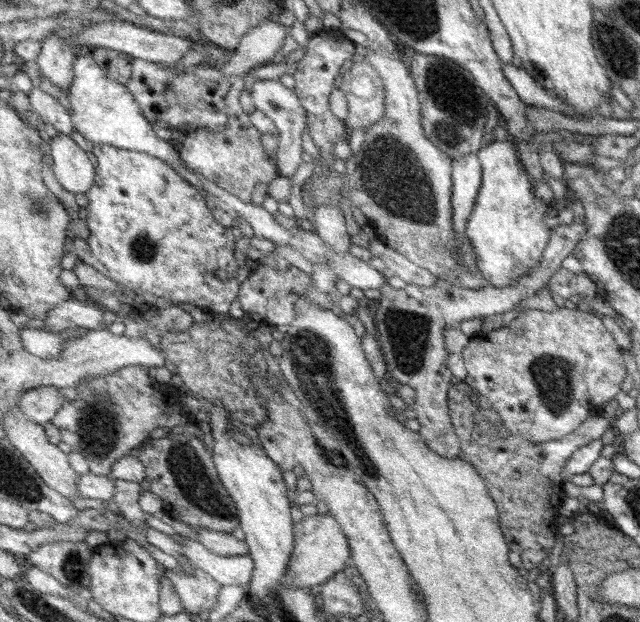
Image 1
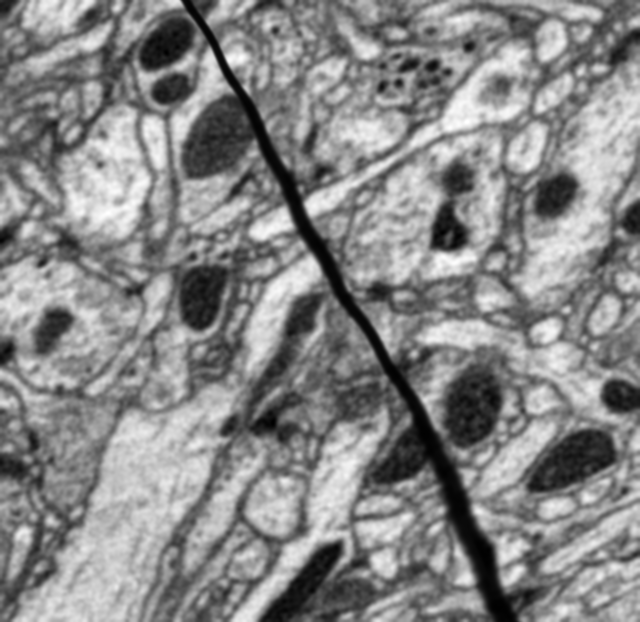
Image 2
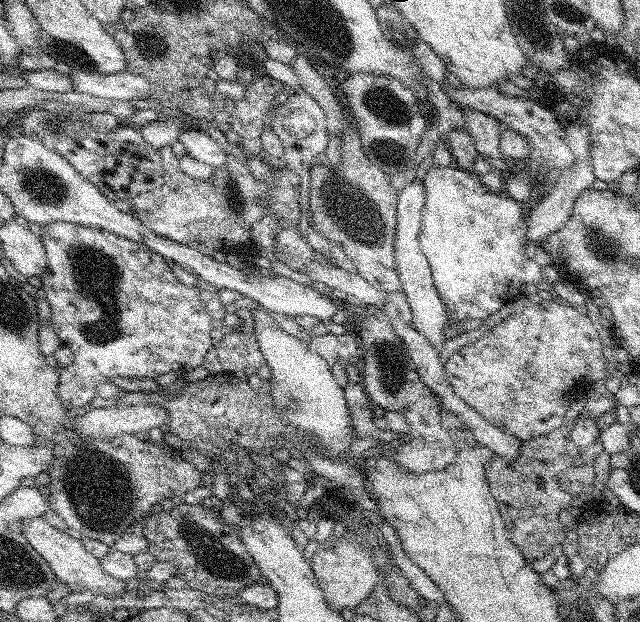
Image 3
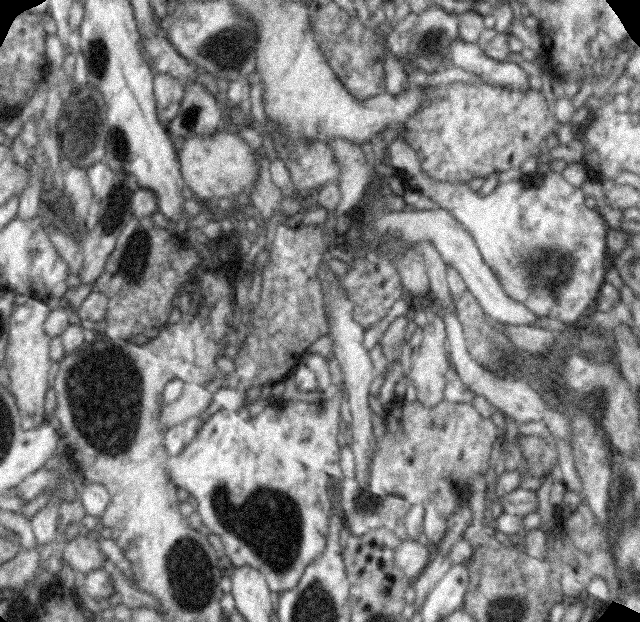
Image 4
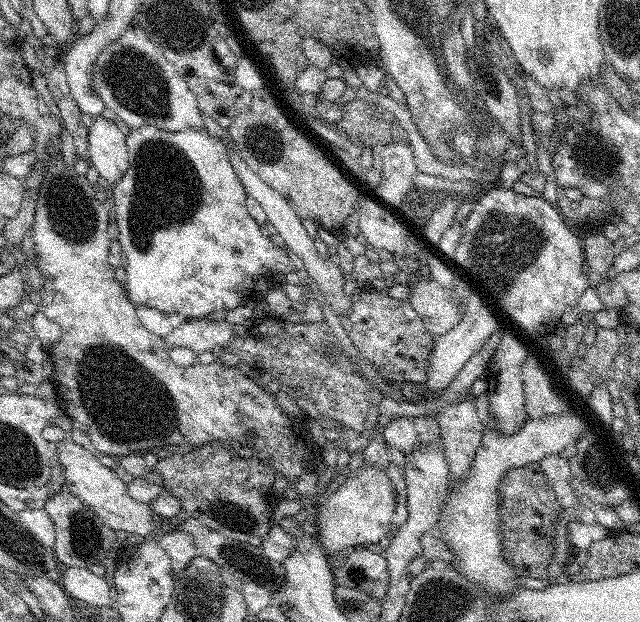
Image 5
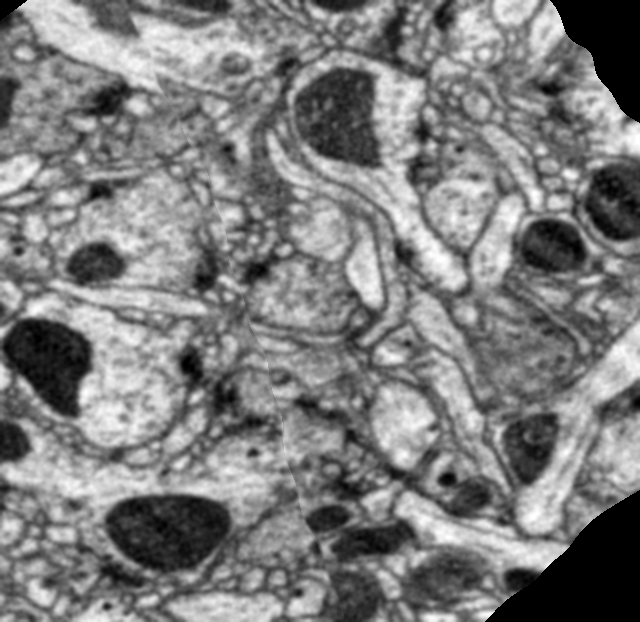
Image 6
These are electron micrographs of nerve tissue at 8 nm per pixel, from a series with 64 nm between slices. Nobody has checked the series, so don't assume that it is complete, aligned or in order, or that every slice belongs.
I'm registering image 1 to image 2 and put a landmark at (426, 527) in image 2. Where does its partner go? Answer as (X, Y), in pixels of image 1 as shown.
(184, 567)

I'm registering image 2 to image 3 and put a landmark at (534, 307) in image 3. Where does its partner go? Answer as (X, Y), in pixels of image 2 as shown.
(46, 258)

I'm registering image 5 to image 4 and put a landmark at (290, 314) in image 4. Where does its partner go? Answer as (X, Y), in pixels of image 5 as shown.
(314, 361)

